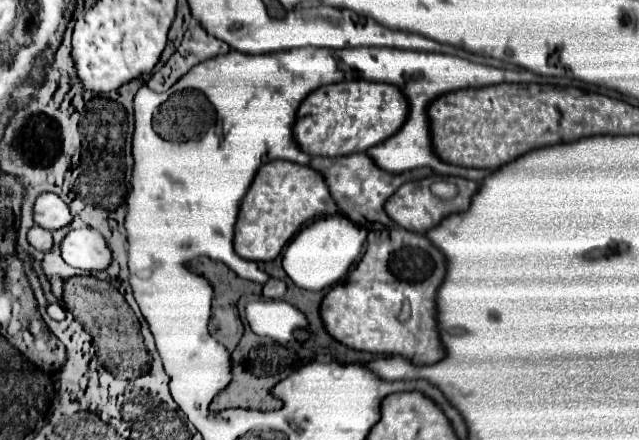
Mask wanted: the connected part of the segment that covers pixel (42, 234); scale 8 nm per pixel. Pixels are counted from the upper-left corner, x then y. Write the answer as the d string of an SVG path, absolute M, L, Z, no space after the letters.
M33 225L29 231L27 231L27 241L39 249L39 251L49 251L51 245L53 245L53 237L51 237L51 231L39 227L39 225Z

